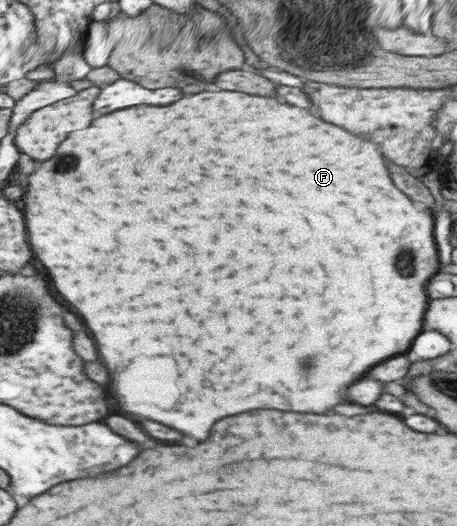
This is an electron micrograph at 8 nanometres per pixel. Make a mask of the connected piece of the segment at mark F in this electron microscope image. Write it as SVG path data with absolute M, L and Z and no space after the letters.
M220 90L220 92L202 92L202 94L194 94L190 98L184 98L172 106L134 106L134 108L126 108L122 112L114 112L108 116L102 116L94 121L90 128L85 128L73 132L62 144L62 148L58 150L58 156L54 156L52 160L38 164L35 171L26 178L28 180L28 194L25 196L26 203L26 221L30 226L30 242L34 244L34 252L38 254L38 258L50 268L52 280L56 284L56 288L60 290L60 294L72 302L80 314L86 318L88 328L92 330L94 338L98 340L100 346L100 354L102 360L108 364L108 368L112 370L112 392L118 396L118 402L124 404L126 412L132 414L140 414L146 416L150 420L158 420L162 424L166 424L166 418L170 416L172 424L184 424L188 422L188 426L178 426L182 428L180 432L188 434L188 436L196 436L200 440L208 440L214 424L218 424L222 418L228 416L236 416L236 414L244 414L250 410L260 410L260 408L274 408L274 410L288 410L288 412L312 412L312 414L320 414L326 412L330 406L342 404L346 400L346 388L360 380L364 376L364 372L368 372L374 364L392 358L396 354L402 354L410 348L412 340L418 336L418 332L422 330L422 320L425 320L424 312L428 304L428 296L426 296L426 282L430 280L436 272L438 272L438 250L434 242L436 230L434 227L434 218L426 212L420 212L414 208L412 200L400 192L388 172L388 162L390 158L384 156L384 147L381 144L368 142L364 138L358 138L350 132L346 132L344 128L338 128L334 124L328 124L316 116L310 114L308 108L298 108L292 104L282 104L278 98L270 98L270 96L252 96L252 94L244 94L244 92L230 92L230 90Z

